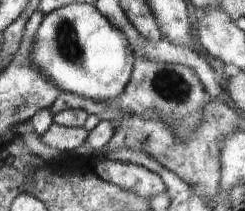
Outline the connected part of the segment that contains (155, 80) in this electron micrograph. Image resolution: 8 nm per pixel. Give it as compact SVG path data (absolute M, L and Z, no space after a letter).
M136 59L133 64L133 71L126 88L120 96L112 99L108 103L103 101L99 103L92 99L87 99L72 93L62 93L54 101L54 104L49 108L51 114L54 116L62 110L68 109L82 109L85 110L89 116L99 116L99 120L108 120L123 117L124 115L136 115L147 121L161 121L167 125L172 131L173 136L178 141L186 141L191 138L191 135L201 125L203 113L205 112L205 104L209 101L205 88L198 77L187 66L175 64L162 64L148 59Z

